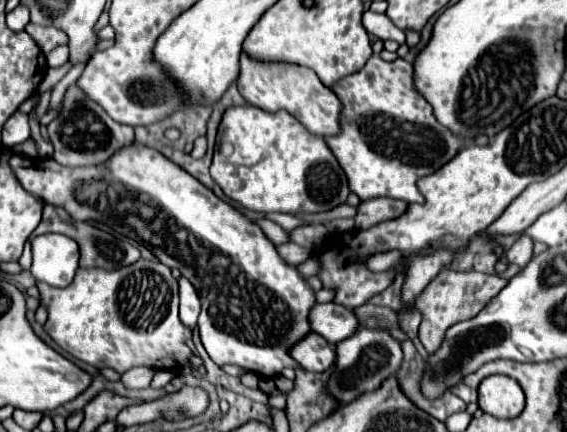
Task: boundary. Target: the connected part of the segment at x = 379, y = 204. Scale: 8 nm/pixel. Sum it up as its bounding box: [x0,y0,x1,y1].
[355,197,407,229]

